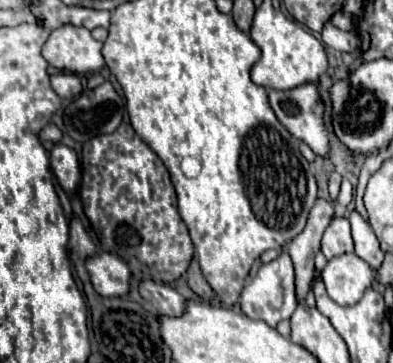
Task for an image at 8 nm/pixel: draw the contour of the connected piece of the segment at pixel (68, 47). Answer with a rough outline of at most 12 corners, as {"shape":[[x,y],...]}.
{"shape":[[88,29],[52,31],[42,55],[78,75],[106,65],[102,43]]}

